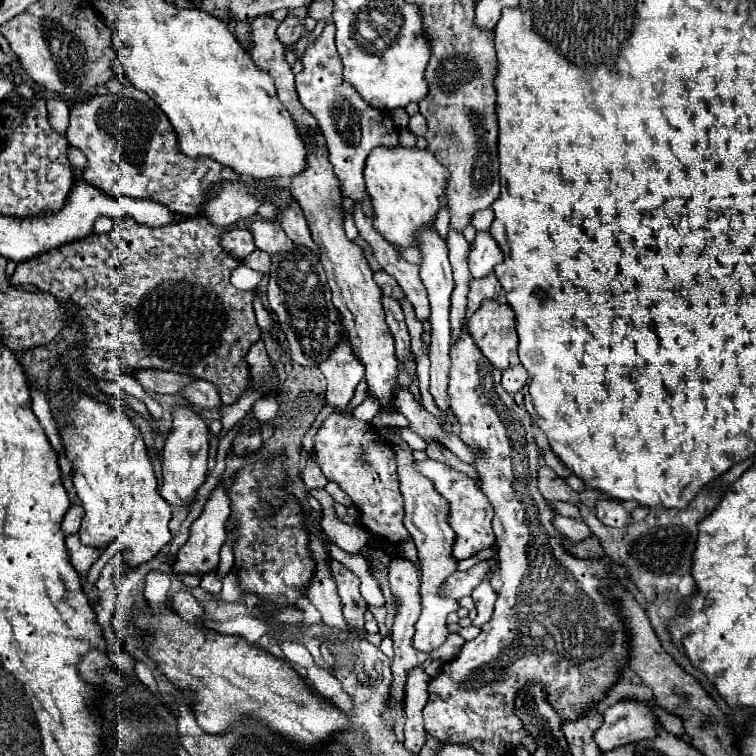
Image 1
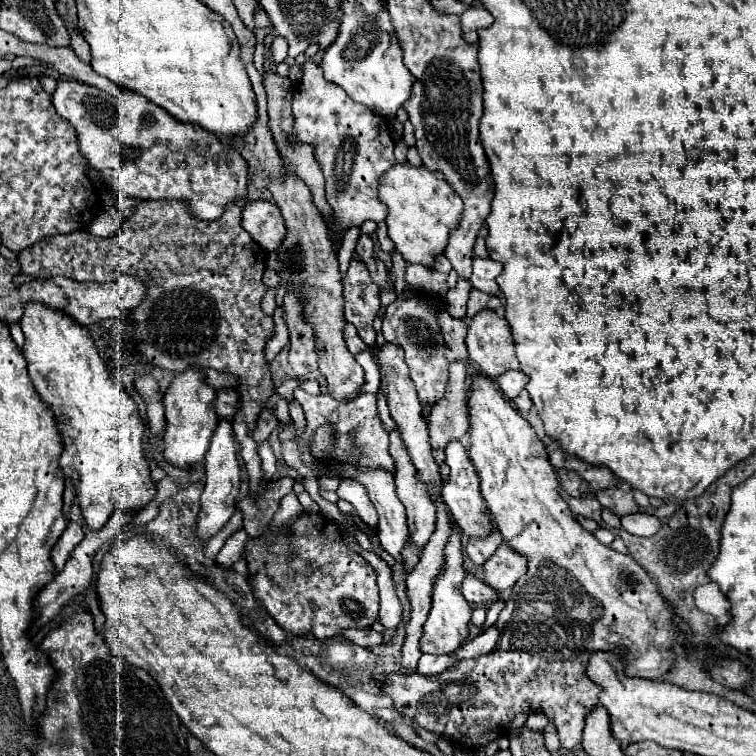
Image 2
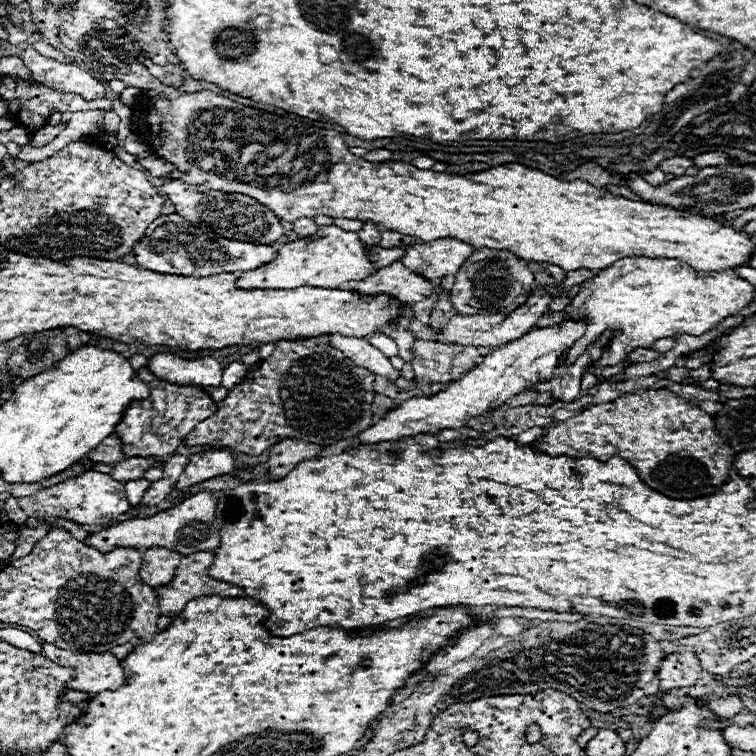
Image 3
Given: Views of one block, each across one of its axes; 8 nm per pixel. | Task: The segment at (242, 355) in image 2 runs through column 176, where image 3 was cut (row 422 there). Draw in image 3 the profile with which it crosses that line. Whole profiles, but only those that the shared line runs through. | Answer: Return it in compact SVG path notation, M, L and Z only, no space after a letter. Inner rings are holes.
M318 336L310 340L280 340L268 360L259 361L249 367L246 382L240 382L228 392L226 400L218 402L218 410L208 420L202 420L186 438L186 446L212 446L212 448L232 448L250 456L258 456L268 450L278 440L286 436L298 440L310 440L312 444L330 446L340 440L348 440L370 428L372 418L372 398L374 398L374 374L366 368L356 366L340 350L328 344L328 336Z

